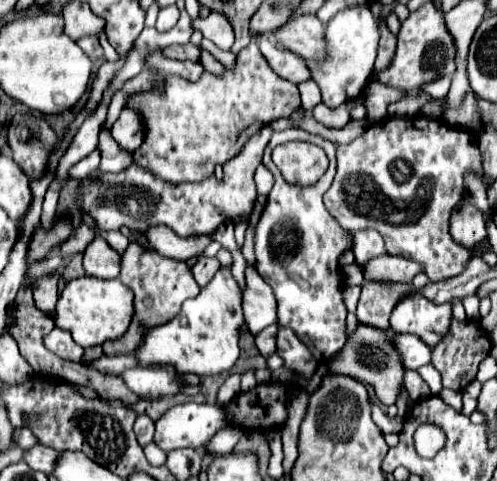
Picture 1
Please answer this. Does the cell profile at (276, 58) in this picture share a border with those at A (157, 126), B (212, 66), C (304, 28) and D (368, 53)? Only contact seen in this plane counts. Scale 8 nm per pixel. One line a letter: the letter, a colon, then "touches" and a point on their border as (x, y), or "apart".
A: touches (272, 68)
B: apart
C: touches (295, 54)
D: touches (307, 69)

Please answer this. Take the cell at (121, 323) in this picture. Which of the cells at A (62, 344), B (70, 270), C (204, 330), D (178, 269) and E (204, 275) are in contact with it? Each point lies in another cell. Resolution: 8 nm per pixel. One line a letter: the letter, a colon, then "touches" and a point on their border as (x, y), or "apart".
A: touches (71, 336)
B: touches (75, 277)
C: apart
D: touches (133, 313)
E: apart

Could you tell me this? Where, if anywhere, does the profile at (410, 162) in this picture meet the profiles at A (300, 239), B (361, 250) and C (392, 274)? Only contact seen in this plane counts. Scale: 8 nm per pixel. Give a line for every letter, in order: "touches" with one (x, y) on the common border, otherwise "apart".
A: touches (327, 189)
B: touches (378, 233)
C: touches (406, 259)

